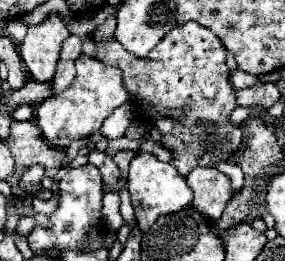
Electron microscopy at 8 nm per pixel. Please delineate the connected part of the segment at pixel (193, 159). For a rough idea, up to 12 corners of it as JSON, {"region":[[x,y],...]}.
{"region":[[176,24],[146,58],[110,36],[182,176],[240,148],[222,40]]}

